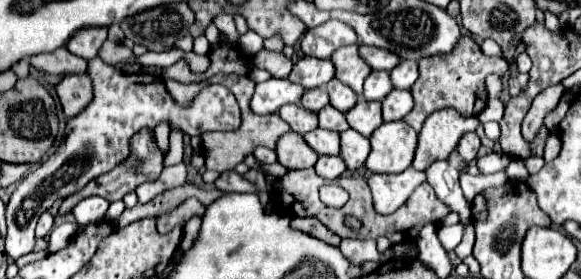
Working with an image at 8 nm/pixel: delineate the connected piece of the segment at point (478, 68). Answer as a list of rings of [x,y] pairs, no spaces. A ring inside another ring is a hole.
[[[462,35],[460,41],[456,43],[456,47],[452,49],[452,53],[424,57],[418,63],[420,63],[420,77],[416,79],[416,83],[410,89],[410,93],[414,97],[414,109],[404,117],[404,121],[416,131],[420,131],[424,119],[430,113],[444,109],[444,107],[454,107],[464,117],[480,113],[488,101],[486,89],[484,89],[484,79],[492,71],[508,71],[508,63],[502,57],[484,55],[480,45],[470,35]]]

